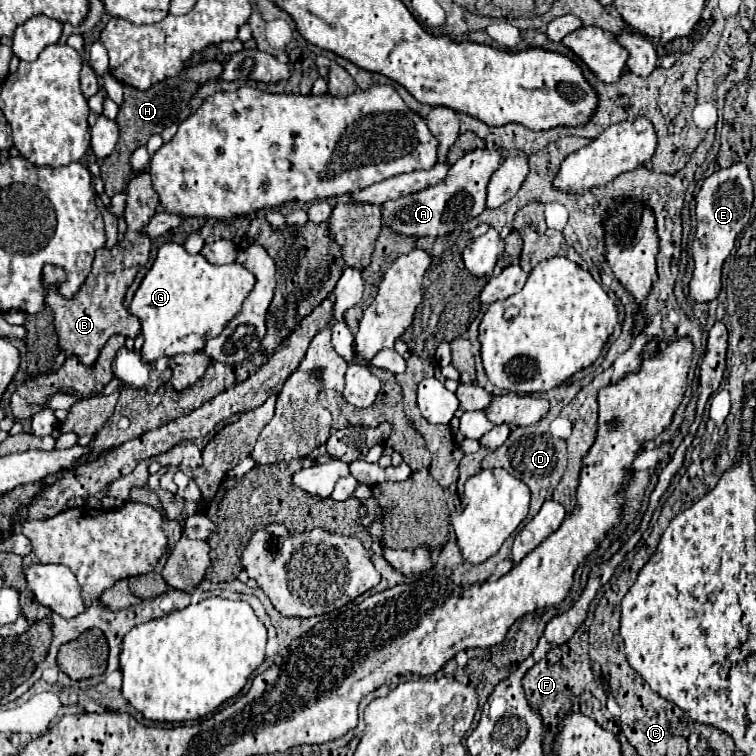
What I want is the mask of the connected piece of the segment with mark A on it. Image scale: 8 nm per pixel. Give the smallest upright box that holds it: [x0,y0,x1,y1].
[382,149,502,237]

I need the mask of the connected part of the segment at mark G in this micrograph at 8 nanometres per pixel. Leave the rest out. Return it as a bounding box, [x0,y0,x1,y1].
[130,243,256,363]

